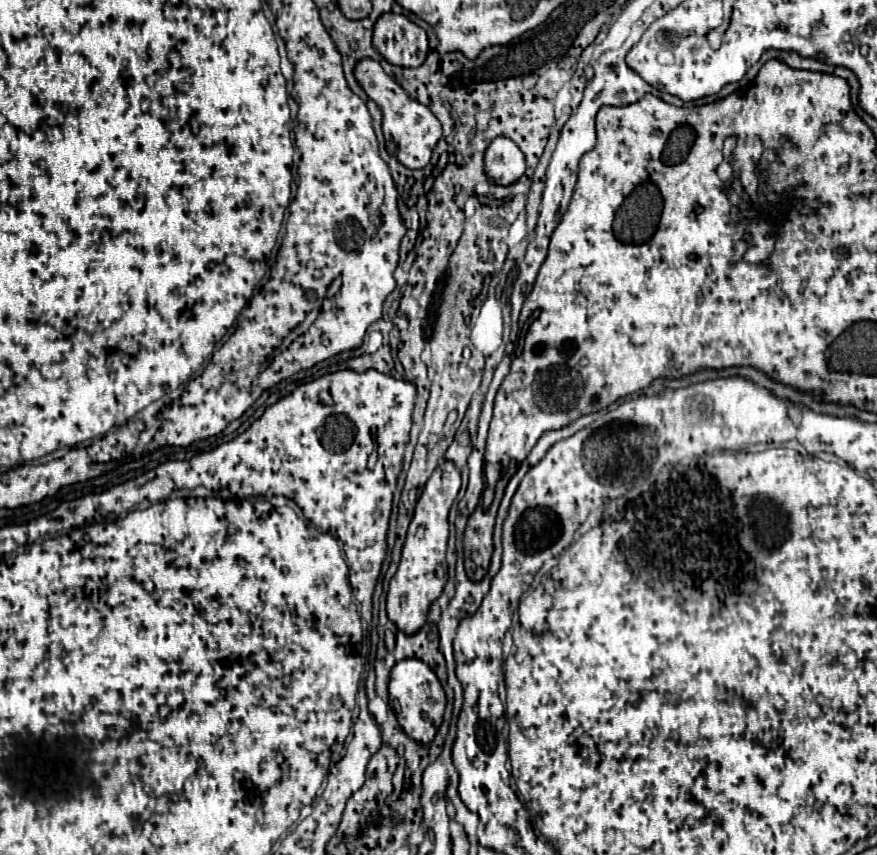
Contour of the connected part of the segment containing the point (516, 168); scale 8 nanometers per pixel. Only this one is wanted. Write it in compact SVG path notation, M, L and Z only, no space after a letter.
M495 138L485 150L485 174L497 186L509 186L525 174L525 154L509 138Z

